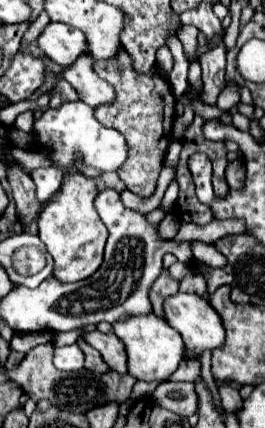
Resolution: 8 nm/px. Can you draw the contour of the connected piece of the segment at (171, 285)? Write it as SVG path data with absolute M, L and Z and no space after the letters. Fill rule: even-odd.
M164 268L164 270L162 270L162 276L156 278L156 282L152 284L150 294L148 294L150 304L152 304L152 310L154 310L156 316L164 318L162 300L164 300L164 296L172 296L172 294L176 294L176 292L178 292L178 282L176 282L176 280L170 276L170 272Z

